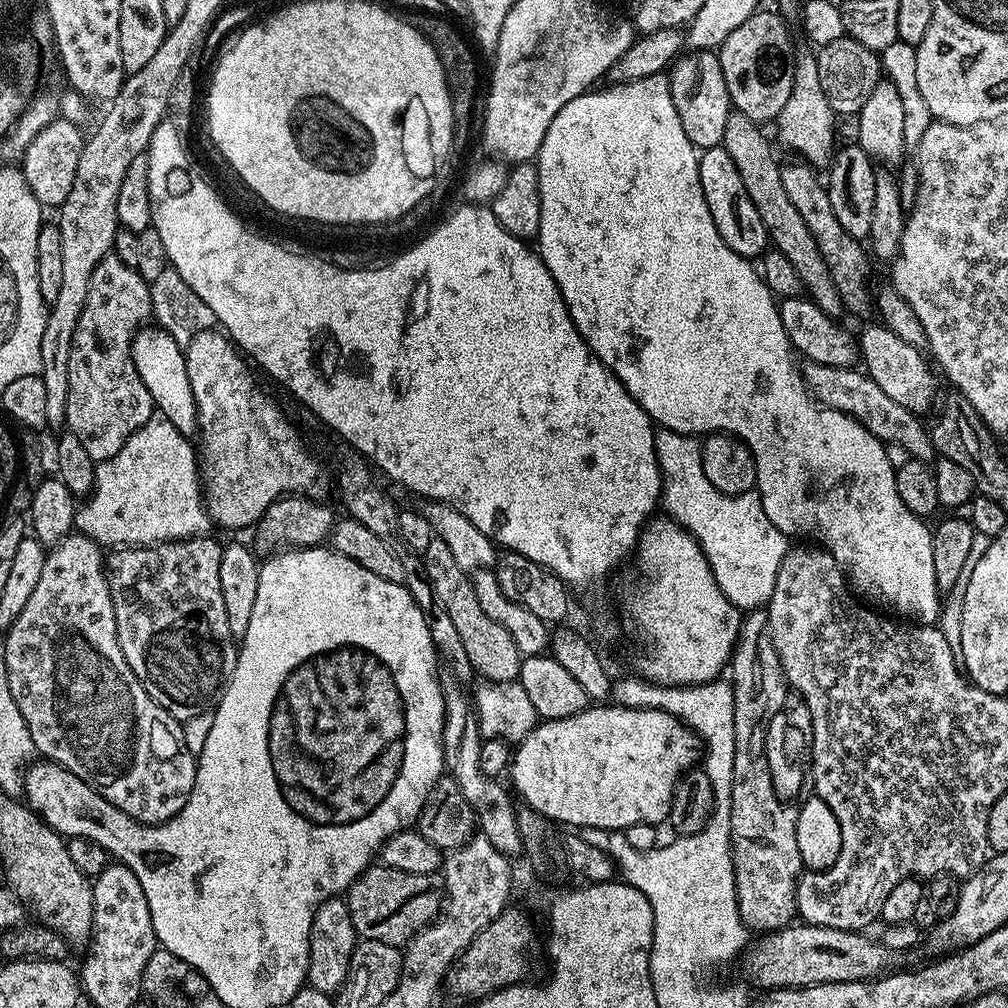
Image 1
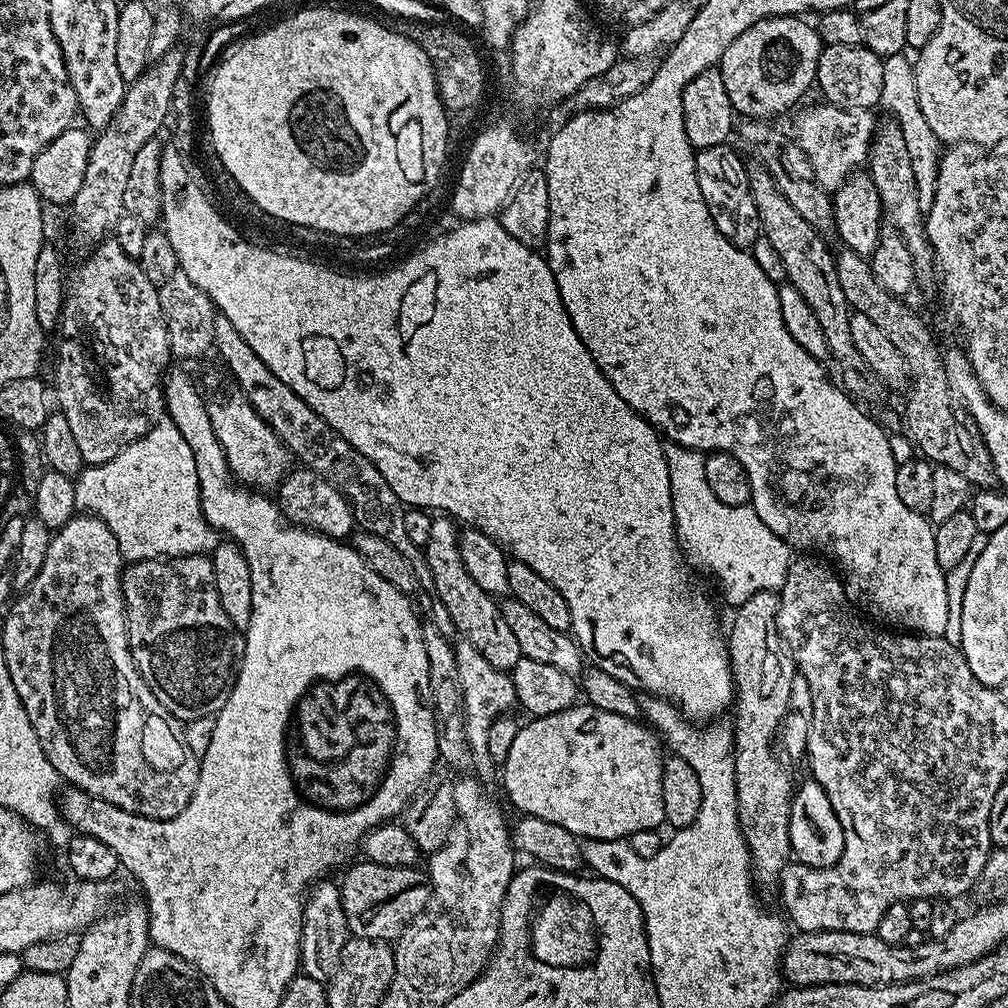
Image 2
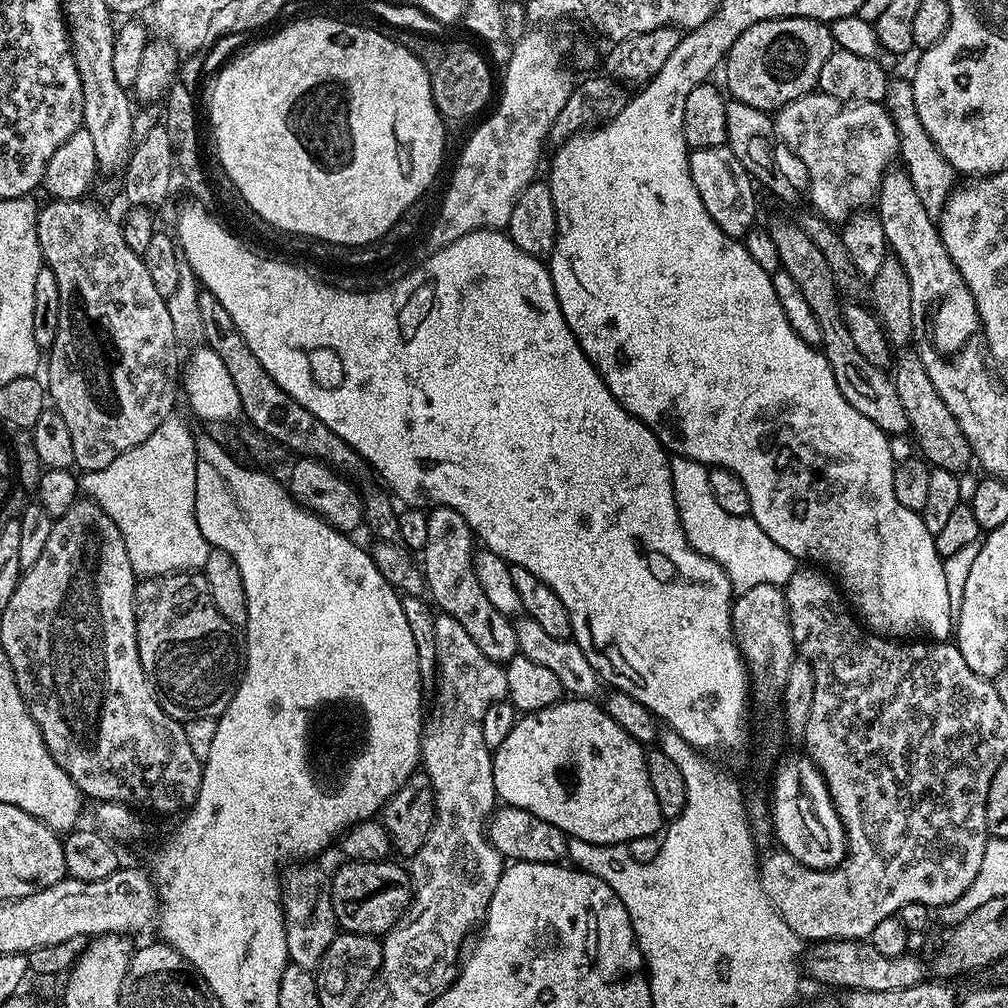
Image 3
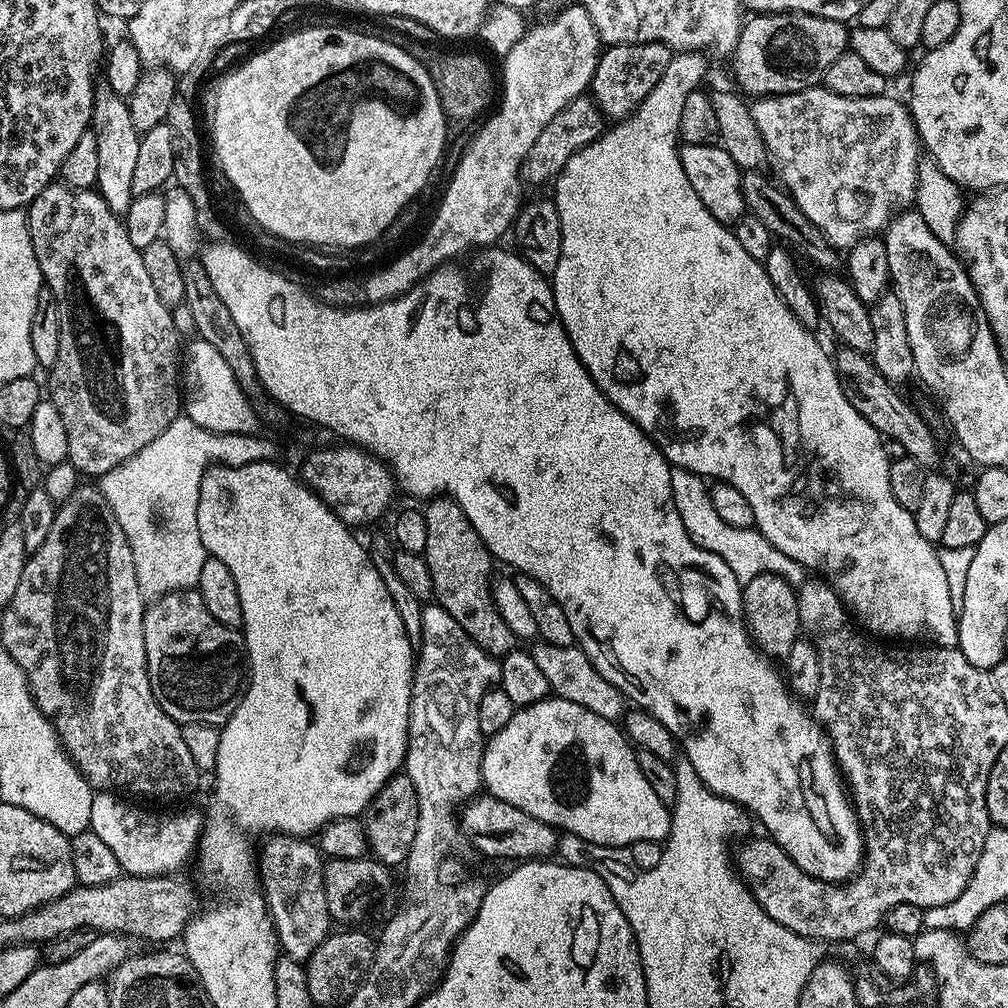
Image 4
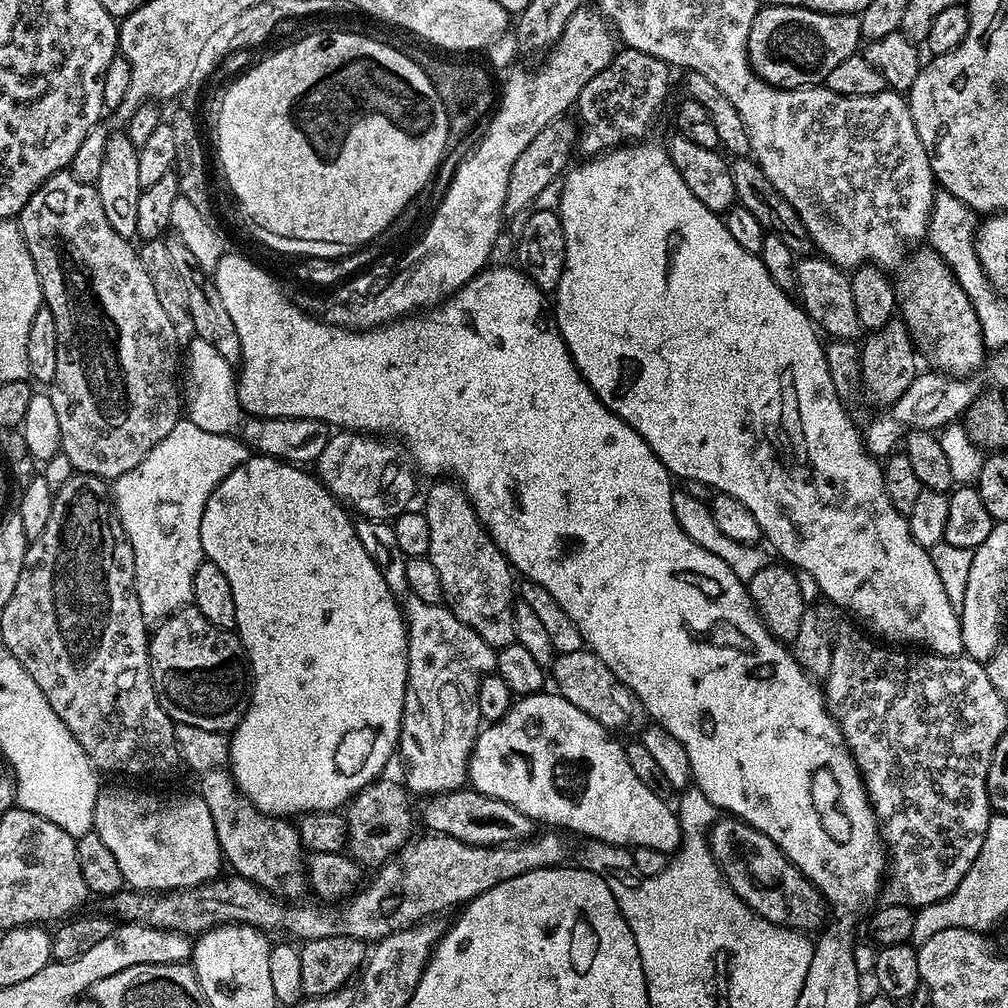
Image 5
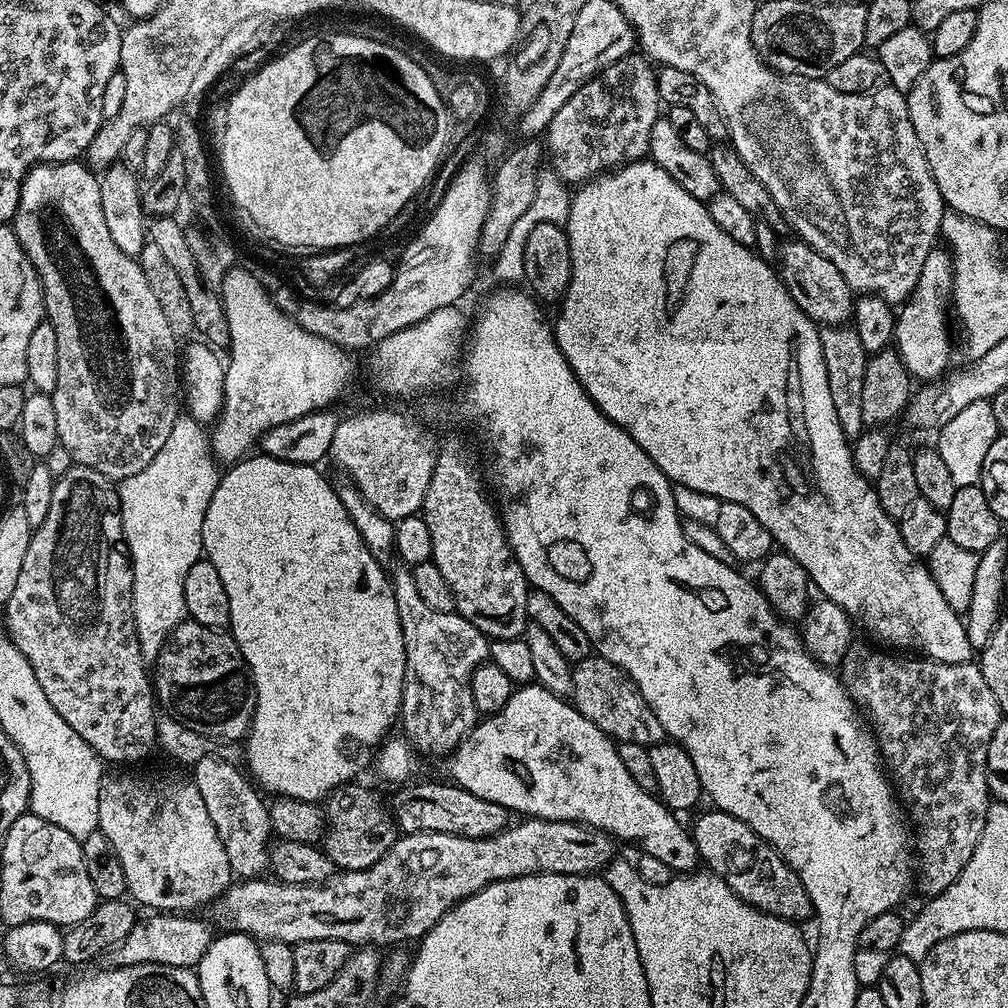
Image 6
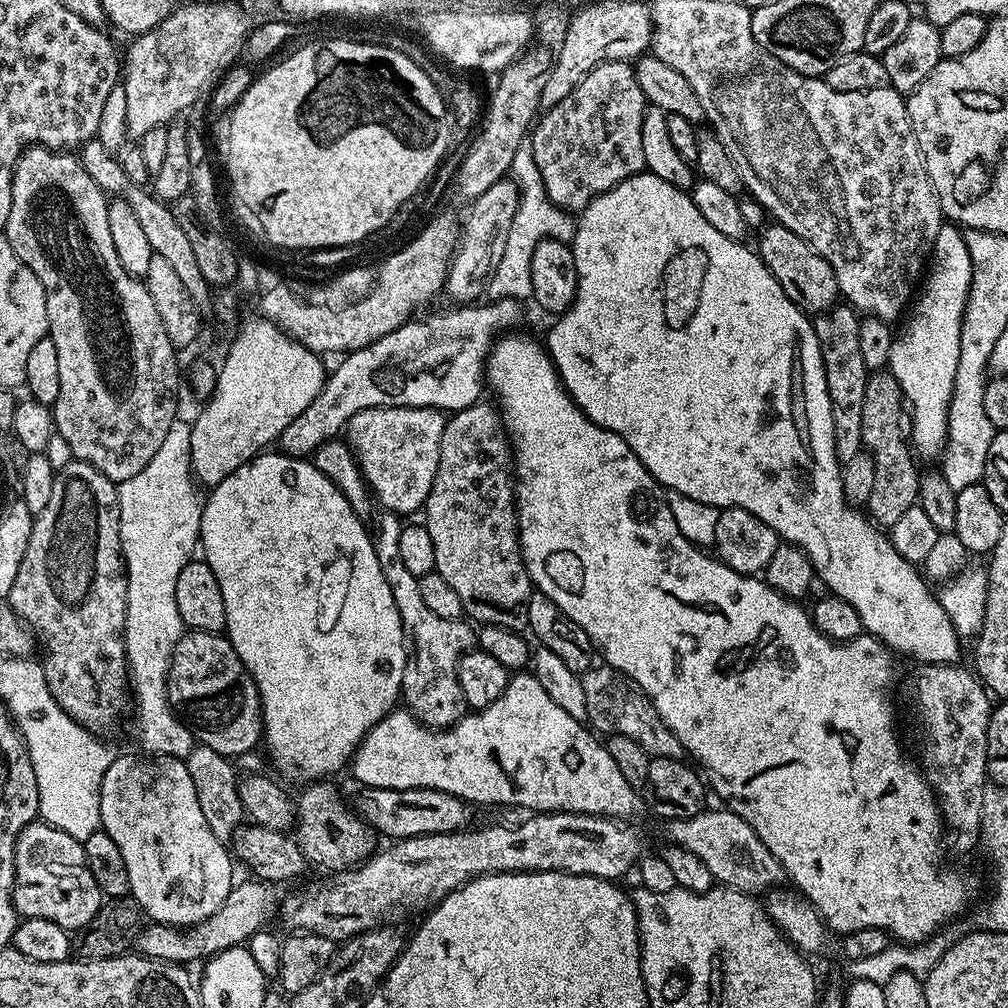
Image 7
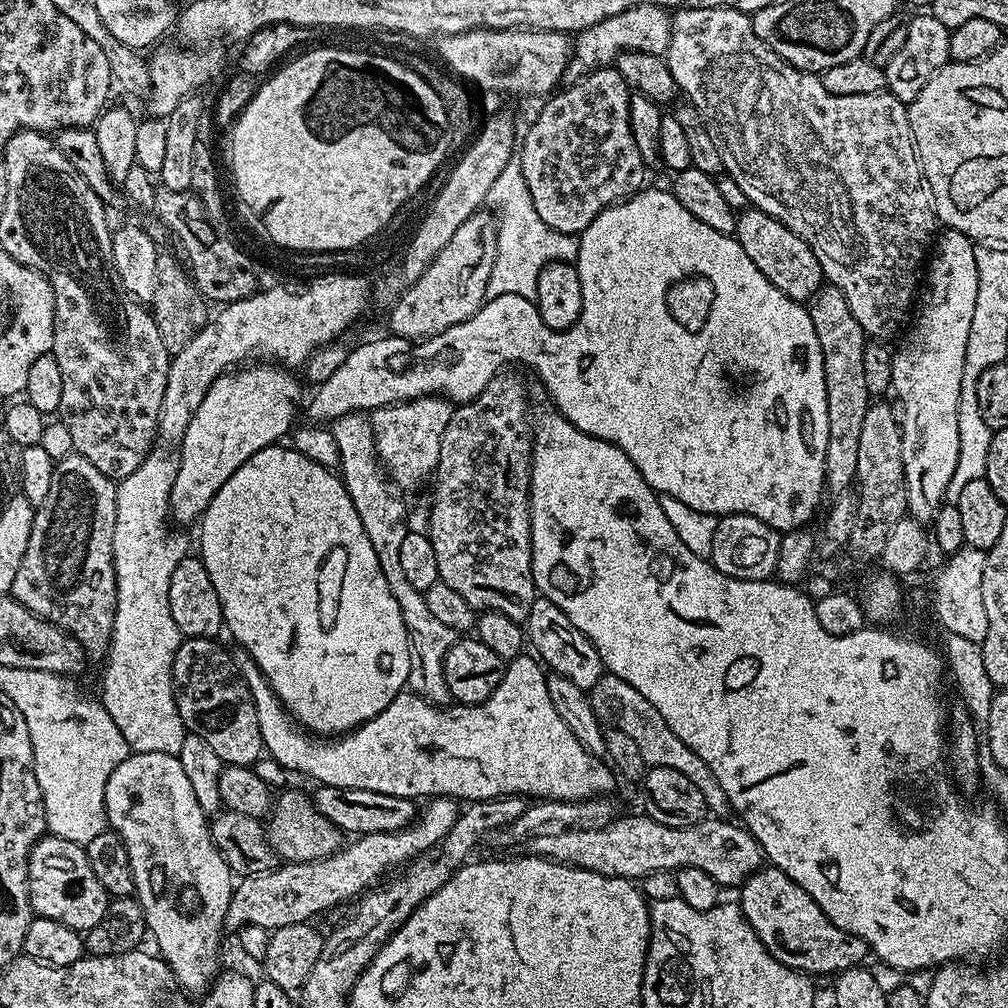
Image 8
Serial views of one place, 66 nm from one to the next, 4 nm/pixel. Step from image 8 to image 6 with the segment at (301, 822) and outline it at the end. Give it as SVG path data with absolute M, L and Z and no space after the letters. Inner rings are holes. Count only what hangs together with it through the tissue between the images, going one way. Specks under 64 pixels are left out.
M352 782L327 797L326 823L322 847L324 853L345 872L361 872L378 862L394 846L398 829L392 809L372 788Z

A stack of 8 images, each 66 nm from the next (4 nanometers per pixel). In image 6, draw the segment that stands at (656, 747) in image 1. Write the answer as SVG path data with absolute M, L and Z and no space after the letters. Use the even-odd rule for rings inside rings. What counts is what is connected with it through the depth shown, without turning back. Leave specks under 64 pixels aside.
M533 682L517 687L513 691L510 702L506 702L504 709L492 716L484 716L477 723L476 727L457 744L456 751L447 757L446 763L452 767L451 783L457 784L459 788L470 790L470 794L474 794L478 798L486 798L487 800L498 802L498 806L507 808L509 813L524 812L520 814L537 820L573 820L576 824L588 824L591 828L608 833L609 836L617 841L625 840L628 844L637 844L641 853L653 855L659 861L666 863L673 874L680 874L680 866L682 866L682 874L686 874L686 866L691 866L692 869L697 867L698 853L696 843L692 841L689 829L680 825L681 817L673 812L671 808L667 808L660 800L659 795L642 790L642 786L638 786L638 782L634 782L634 778L630 778L630 774L626 771L626 766L622 766L622 758L618 758L617 741L607 736L602 730L598 730L598 726L594 726L594 722L590 722L590 718L582 715L576 709L575 704L556 696L540 683Z

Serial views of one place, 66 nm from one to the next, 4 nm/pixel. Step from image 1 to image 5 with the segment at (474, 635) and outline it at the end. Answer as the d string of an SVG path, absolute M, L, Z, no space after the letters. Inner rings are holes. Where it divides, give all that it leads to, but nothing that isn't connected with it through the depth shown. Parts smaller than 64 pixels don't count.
M440 478L428 488L422 511L430 525L430 550L427 558L434 562L442 582L444 604L458 622L466 622L482 642L497 650L517 643L515 636L514 569L492 541L478 518L468 495L459 484Z

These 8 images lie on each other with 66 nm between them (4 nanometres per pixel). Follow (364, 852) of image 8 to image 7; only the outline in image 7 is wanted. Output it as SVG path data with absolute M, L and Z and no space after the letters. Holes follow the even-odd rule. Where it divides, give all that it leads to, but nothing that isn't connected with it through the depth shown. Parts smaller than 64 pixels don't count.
M248 878L236 888L236 896L225 895L219 912L210 918L191 925L187 930L171 924L149 923L141 927L138 937L139 955L152 960L164 960L167 964L192 966L195 960L207 961L227 948L241 947L254 933L261 931L276 912L276 892L271 883L259 878Z

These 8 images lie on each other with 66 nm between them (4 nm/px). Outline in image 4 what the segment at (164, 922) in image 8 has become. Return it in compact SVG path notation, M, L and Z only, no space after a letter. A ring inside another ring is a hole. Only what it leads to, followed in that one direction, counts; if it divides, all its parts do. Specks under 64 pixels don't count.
M100 790L90 806L90 830L110 846L121 869L129 876L172 876L179 868L189 867L200 843L201 813L147 812L124 800L115 791Z

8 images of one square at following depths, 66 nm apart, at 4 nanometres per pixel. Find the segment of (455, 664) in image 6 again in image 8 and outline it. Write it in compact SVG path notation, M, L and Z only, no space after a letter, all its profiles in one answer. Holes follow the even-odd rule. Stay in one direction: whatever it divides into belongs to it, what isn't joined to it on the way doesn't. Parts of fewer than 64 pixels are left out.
M351 412L331 421L330 429L338 444L340 455L338 475L350 494L350 502L354 502L354 510L358 510L358 518L362 518L362 530L366 530L366 538L370 538L370 546L374 546L374 554L378 554L378 566L382 566L382 574L386 574L386 582L390 582L390 594L394 594L394 599L398 601L398 610L402 610L410 646L407 691L421 696L429 704L447 705L450 697L444 673L444 659L450 646L456 643L458 633L450 630L450 626L443 624L439 618L434 618L434 613L426 607L424 593L414 590L414 586L406 582L406 574L402 571L401 565L401 547L410 530L407 520L408 508L395 496L397 493L380 459L376 457L371 419L359 412Z

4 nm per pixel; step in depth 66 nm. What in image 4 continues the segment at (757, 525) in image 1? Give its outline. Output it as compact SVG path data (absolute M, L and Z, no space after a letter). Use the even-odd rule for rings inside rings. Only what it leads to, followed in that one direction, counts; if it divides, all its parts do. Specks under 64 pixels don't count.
M673 468L670 474L670 490L674 498L674 506L678 510L678 518L682 518L682 526L686 526L686 534L702 550L710 550L710 554L718 554L730 570L734 570L737 580L746 582L750 578L758 578L758 574L778 574L786 582L799 586L806 579L806 570L794 558L786 558L782 550L778 550L755 527L738 528L722 522L722 518L714 510L714 502L710 502L709 485L701 477L685 468Z

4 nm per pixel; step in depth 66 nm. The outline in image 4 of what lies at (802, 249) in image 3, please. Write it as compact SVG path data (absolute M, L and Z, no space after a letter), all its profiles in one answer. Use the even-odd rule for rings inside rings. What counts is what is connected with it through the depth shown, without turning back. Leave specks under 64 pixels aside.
M843 346L839 347L838 350L839 351L837 353L835 352L834 354L834 363L836 366L836 372L840 376L840 382L844 387L844 393L846 394L847 400L850 402L852 408L858 410L860 416L866 418L868 424L874 425L875 429L878 430L883 437L886 437L887 439L897 439L898 442L902 443L904 449L906 449L907 457L911 460L918 462L921 468L925 470L937 469L940 466L939 464L940 452L938 450L938 442L931 428L928 426L927 422L922 420L920 417L918 417L917 412L906 401L903 400L903 398L899 394L900 390L897 389L895 385L892 385L891 383L889 383L889 381L886 378L882 377L881 372L876 367L873 366L871 359L865 353L858 353L852 348L845 348Z

